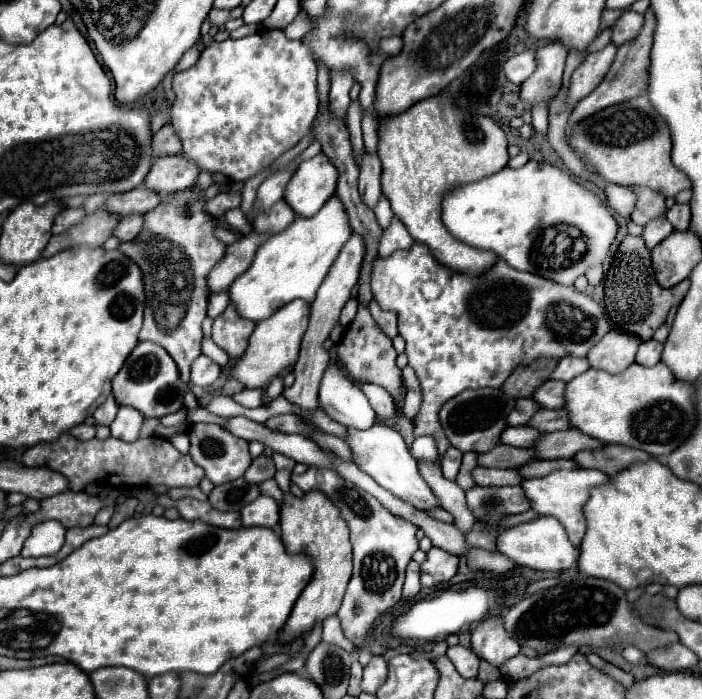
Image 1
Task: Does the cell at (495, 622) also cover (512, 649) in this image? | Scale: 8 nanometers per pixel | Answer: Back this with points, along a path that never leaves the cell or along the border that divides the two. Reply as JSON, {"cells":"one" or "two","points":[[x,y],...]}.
{"cells":"one","points":[[498,640]]}

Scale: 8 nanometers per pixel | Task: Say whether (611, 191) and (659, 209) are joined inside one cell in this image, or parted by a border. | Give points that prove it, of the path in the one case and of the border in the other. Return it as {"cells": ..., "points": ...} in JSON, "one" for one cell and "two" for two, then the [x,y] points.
{"cells":"two","points":[[629,219],[632,210],[635,208],[636,203],[635,192],[630,187]]}

